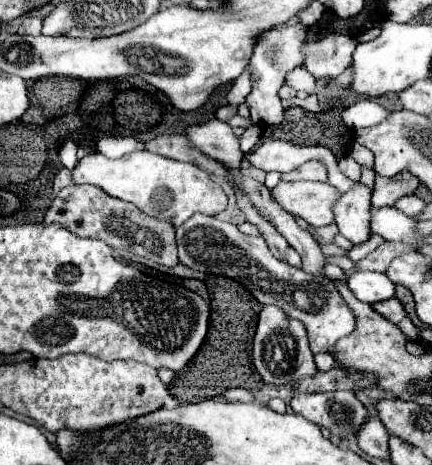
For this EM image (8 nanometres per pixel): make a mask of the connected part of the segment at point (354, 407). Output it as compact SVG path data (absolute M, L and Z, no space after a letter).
M330 391L330 393L296 393L290 407L294 413L328 427L342 439L352 437L366 421L368 411L358 401L354 391Z

